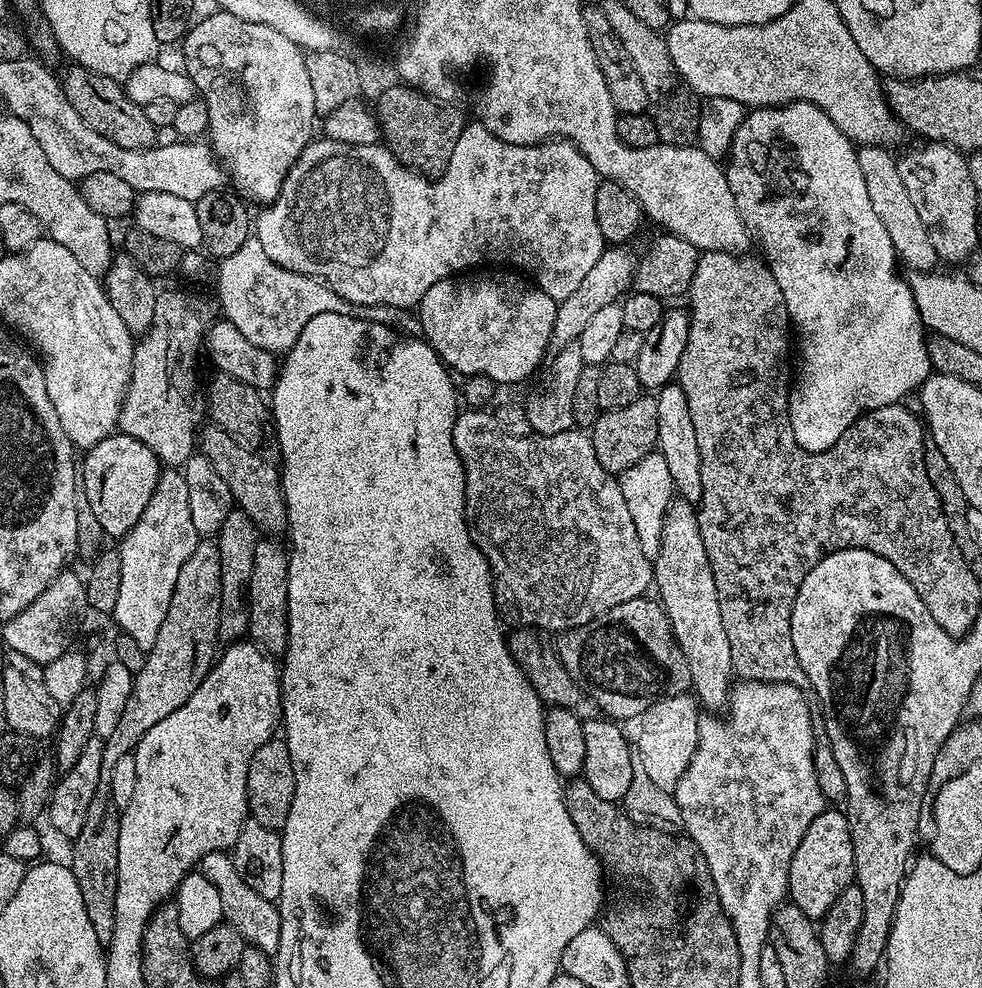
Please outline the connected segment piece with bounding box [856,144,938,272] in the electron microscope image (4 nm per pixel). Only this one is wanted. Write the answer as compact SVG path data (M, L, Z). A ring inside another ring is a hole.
M866 144L856 148L858 167L862 170L862 179L866 182L866 194L870 196L870 206L874 214L890 234L890 242L894 246L899 263L912 272L930 272L937 267L938 257L934 250L934 242L930 242L930 234L926 234L926 226L922 226L922 218L910 202L910 194L906 194L906 186L902 186L902 178L898 175L897 157L891 156L887 147L878 144Z

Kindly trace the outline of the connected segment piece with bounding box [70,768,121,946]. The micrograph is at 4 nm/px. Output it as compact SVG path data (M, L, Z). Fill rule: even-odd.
M104 768L104 780L98 780L98 790L86 818L82 821L82 830L71 841L72 860L70 867L82 890L82 902L86 906L86 918L94 926L101 944L107 946L114 934L114 902L118 894L118 834L120 833L121 809L116 804L108 804L108 768Z

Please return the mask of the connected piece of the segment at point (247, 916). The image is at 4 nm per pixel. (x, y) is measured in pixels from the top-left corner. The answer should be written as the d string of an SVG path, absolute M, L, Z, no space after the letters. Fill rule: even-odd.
M227 851L211 852L200 859L198 870L218 889L218 895L222 897L222 910L224 920L242 934L245 945L253 948L261 948L264 952L274 954L280 945L282 938L282 922L280 921L279 907L273 901L262 898L262 894L250 890L246 882L242 882L242 874L234 866L231 855Z

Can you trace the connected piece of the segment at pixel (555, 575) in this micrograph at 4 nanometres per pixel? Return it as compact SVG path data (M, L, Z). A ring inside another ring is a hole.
M464 410L454 422L454 450L464 467L466 490L464 491L464 517L470 530L470 538L474 546L486 558L488 569L492 572L492 587L496 590L496 599L501 605L509 604L512 612L521 620L521 625L528 628L539 628L542 632L559 634L570 628L586 626L594 622L606 610L614 610L614 606L622 606L622 602L630 602L634 598L645 595L654 584L654 564L642 554L642 546L638 542L638 530L634 530L634 518L630 518L630 510L626 507L626 498L622 498L619 479L607 472L598 462L598 454L594 454L592 437L587 431L573 430L562 434L514 438L498 426L495 415L488 410Z

